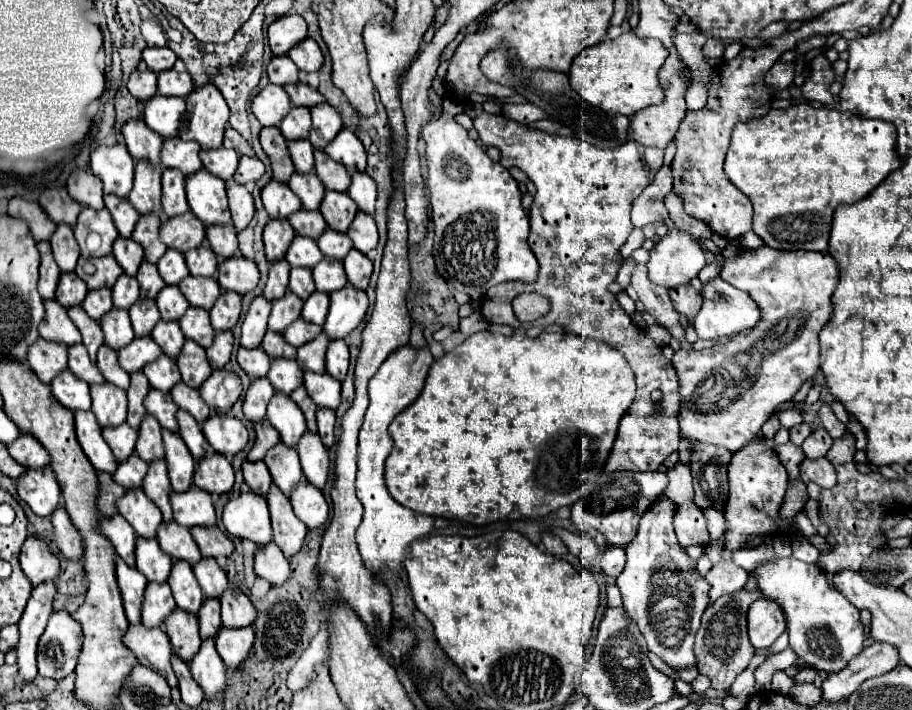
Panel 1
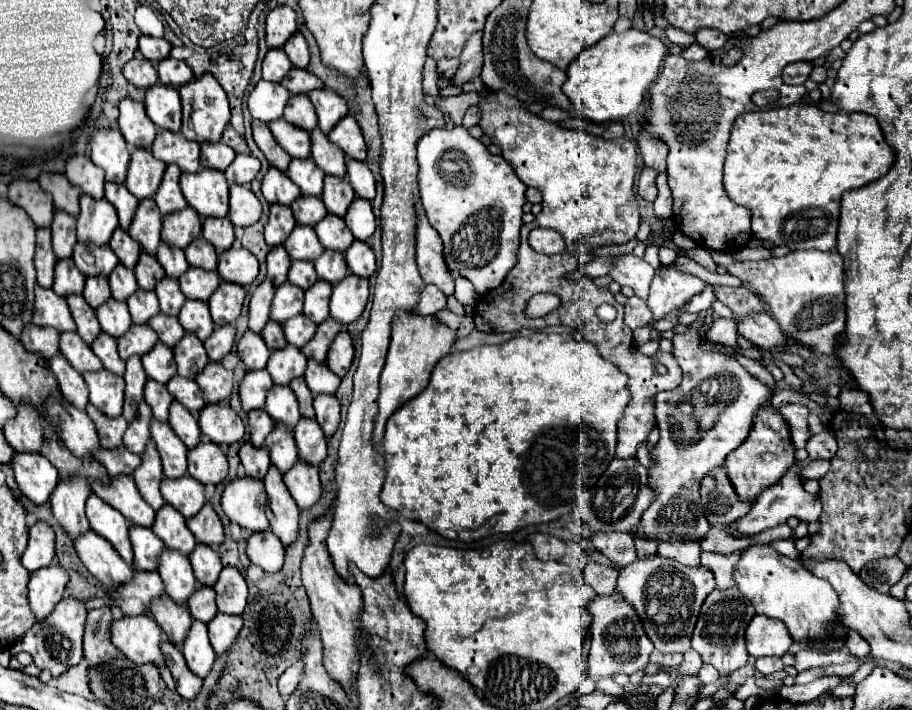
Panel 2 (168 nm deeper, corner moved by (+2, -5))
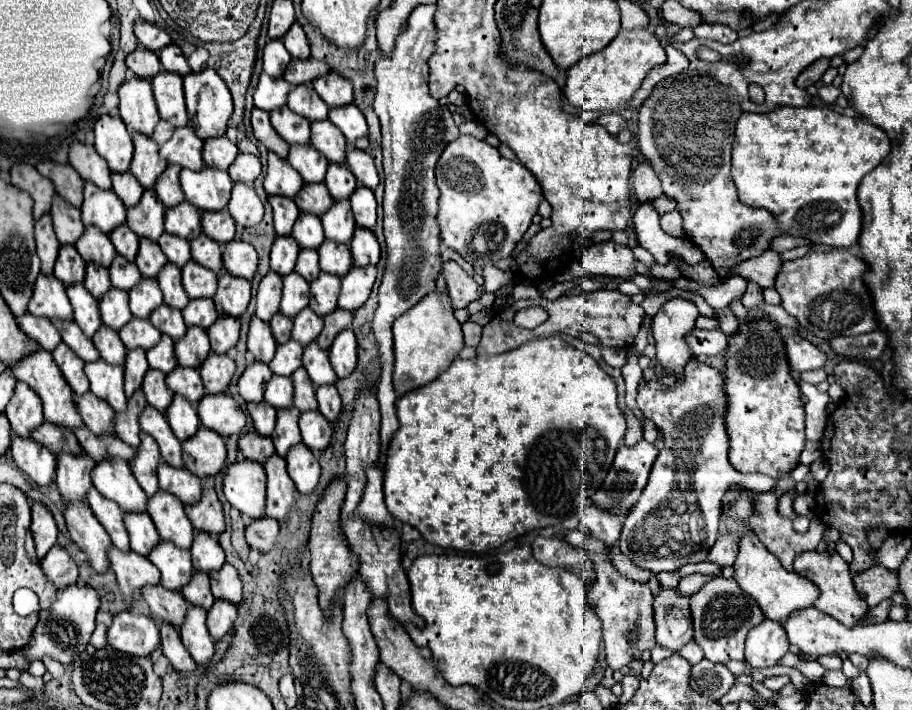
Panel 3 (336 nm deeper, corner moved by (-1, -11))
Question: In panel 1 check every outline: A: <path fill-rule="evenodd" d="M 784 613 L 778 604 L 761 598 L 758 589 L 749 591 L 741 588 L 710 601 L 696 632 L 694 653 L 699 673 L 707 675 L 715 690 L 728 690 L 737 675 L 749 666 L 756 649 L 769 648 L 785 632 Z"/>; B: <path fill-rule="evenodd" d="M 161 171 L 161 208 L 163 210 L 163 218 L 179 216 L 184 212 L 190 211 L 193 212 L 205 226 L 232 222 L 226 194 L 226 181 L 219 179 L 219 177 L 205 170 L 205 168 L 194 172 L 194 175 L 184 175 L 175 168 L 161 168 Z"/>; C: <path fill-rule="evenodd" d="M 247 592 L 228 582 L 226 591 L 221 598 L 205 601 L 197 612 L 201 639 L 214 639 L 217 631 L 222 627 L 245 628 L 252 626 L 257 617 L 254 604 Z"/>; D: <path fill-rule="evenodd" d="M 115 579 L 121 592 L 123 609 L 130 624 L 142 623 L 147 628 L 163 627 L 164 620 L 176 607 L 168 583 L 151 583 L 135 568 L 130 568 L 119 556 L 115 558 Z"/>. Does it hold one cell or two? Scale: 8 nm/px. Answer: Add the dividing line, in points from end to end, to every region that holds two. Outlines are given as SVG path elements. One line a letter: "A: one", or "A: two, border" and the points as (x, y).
A: two, border (760, 599), (757, 599), (748, 608), (746, 616), (748, 640), (756, 648)
B: two, border (185, 175), (184, 190), (190, 210)
C: two, border (218, 599), (220, 613), (222, 626)
D: two, border (148, 582), (142, 595), (140, 608), (141, 622)

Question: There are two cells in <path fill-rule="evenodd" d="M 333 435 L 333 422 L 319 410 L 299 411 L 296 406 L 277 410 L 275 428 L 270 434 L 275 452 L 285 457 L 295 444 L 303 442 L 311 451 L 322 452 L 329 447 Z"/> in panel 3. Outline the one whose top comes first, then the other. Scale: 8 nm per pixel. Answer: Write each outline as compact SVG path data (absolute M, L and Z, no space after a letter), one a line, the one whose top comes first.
M292 406L288 410L284 408L277 410L275 428L269 435L274 442L276 454L285 457L295 443L302 442L299 428L300 415L301 411L297 410L296 406Z
M319 410L303 411L299 417L302 442L315 453L329 447L333 435L333 422L328 421Z

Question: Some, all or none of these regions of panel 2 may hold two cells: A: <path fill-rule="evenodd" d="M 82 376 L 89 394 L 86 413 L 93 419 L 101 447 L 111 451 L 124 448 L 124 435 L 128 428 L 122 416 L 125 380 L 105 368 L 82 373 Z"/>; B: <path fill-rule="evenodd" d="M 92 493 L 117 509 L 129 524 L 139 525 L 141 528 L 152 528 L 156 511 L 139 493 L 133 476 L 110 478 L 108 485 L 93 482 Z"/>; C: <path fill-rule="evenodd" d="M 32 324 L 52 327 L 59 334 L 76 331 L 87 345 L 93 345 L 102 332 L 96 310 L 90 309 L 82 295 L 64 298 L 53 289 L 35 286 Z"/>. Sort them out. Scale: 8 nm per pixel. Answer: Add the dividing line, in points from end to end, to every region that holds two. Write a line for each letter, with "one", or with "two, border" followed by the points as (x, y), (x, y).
A: two, border (89, 403), (106, 416), (111, 418), (121, 416)
B: one
C: two, border (66, 298), (65, 300), (74, 320), (76, 330)

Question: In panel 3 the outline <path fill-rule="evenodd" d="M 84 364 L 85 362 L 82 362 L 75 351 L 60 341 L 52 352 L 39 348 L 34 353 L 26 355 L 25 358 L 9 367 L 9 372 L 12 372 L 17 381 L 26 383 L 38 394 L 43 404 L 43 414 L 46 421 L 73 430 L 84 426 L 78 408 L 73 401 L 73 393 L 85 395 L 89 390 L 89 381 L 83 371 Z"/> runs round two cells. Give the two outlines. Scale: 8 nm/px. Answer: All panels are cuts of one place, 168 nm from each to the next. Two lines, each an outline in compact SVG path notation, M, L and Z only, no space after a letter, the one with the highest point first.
M60 341L59 345L51 352L52 358L64 374L68 386L72 388L73 393L85 395L89 390L89 381L83 371L85 362L78 357L75 351L72 351L66 343Z
M39 348L25 358L20 359L15 365L9 367L9 372L16 377L17 381L26 383L35 393L38 394L41 403L43 404L43 414L46 421L51 421L58 426L73 430L84 426L78 408L73 401L72 388L68 386L64 374L52 358L50 351Z

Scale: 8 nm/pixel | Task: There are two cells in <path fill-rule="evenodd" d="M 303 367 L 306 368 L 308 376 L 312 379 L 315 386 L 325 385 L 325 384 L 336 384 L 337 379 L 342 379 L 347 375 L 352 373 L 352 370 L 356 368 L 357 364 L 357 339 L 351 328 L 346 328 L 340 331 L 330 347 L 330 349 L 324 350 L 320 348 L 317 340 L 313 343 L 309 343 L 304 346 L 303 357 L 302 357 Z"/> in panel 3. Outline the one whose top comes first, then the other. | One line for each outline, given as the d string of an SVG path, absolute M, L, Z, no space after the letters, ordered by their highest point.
M351 328L340 331L328 350L329 361L337 379L352 373L357 364L357 339Z
M317 340L304 346L302 364L315 386L336 384L337 376L331 367L329 352L320 348Z

